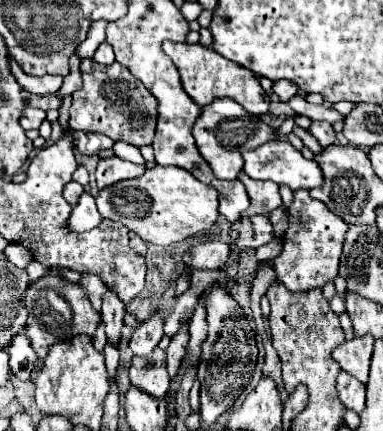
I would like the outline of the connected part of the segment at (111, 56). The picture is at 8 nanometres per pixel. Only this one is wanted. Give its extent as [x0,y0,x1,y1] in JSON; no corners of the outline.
[93,41,115,66]

